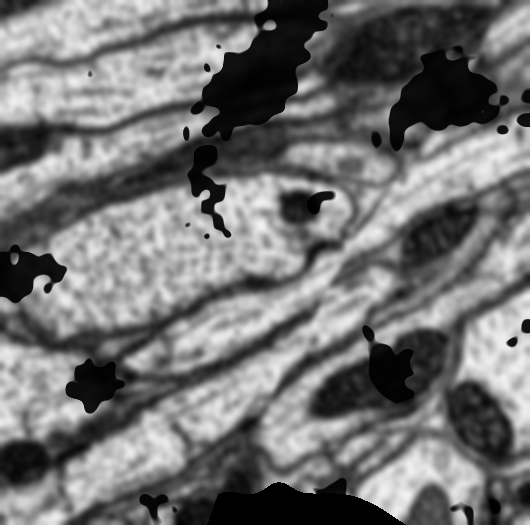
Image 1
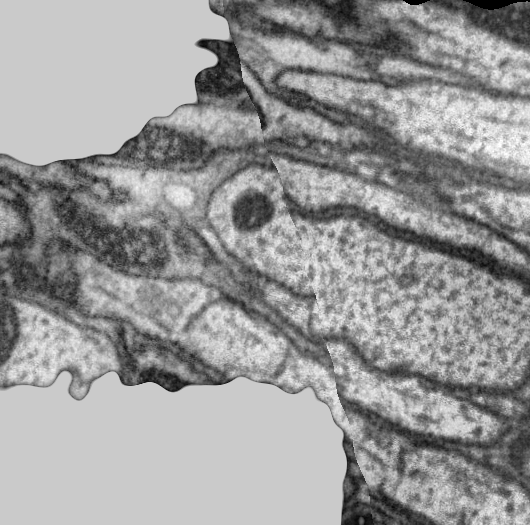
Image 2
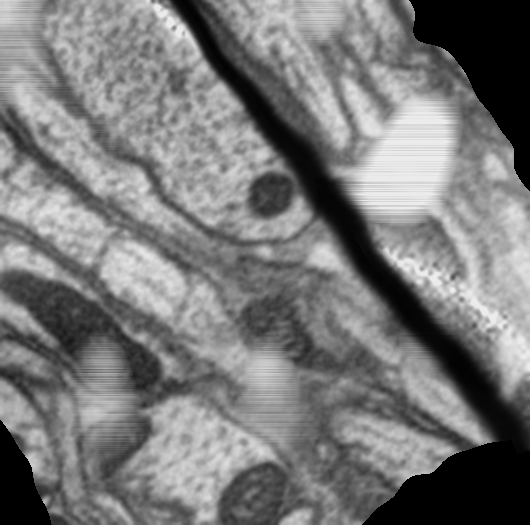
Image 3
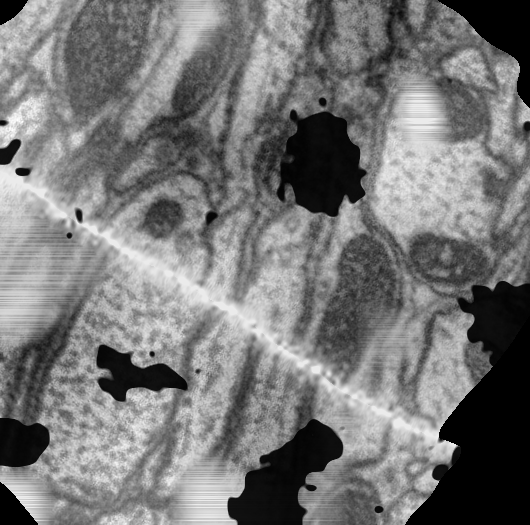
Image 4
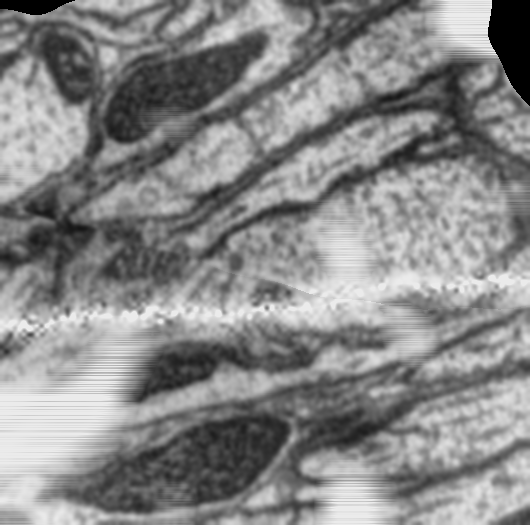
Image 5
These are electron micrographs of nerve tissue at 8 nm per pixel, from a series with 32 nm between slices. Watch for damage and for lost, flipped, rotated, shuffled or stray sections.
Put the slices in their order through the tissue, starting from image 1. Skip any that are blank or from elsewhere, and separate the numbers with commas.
1, 4, 5, 3, 2

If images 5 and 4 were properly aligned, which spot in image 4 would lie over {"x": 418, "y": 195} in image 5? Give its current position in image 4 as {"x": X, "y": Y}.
{"x": 125, "y": 427}

